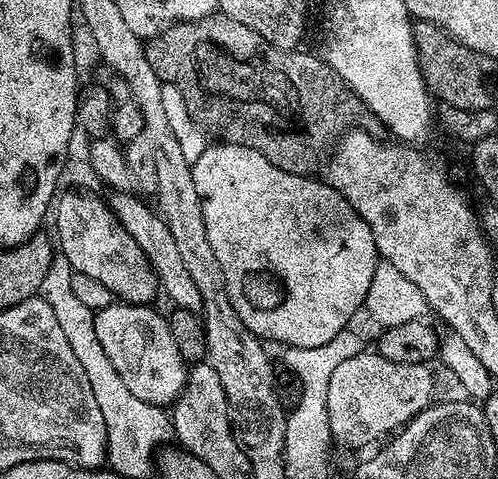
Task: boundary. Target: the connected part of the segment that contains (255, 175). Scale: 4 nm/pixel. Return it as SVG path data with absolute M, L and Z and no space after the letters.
M213 142L213 143L210 143L210 144L209 144L209 145L208 145L208 146L206 146L206 147L205 147L205 149L204 149L204 150L203 150L203 154L199 154L199 158L198 158L198 159L197 159L197 160L194 160L194 161L192 161L192 165L193 165L193 177L194 177L194 178L195 178L195 190L199 190L199 198L200 198L200 199L201 199L201 205L202 205L202 206L203 206L203 222L204 222L204 223L205 223L205 225L206 225L206 226L207 226L207 238L211 238L211 250L215 250L215 258L219 258L219 266L223 266L223 278L227 278L227 294L228 294L228 295L229 295L229 297L230 297L230 298L231 298L231 306L235 306L235 314L239 314L239 318L243 318L243 326L247 326L247 330L251 330L251 334L255 334L255 335L256 335L256 336L257 336L257 337L259 337L259 338L260 338L260 339L261 339L261 340L262 340L262 341L265 341L265 342L270 342L270 341L269 341L269 340L274 340L274 342L275 342L275 343L277 343L277 344L281 344L281 345L280 345L280 346L284 346L284 347L285 347L285 348L310 348L310 347L311 347L311 346L323 346L323 342L331 342L331 338L335 338L335 334L339 334L339 333L340 333L340 332L343 332L343 331L346 331L346 329L348 329L348 328L349 328L349 327L350 327L350 325L352 325L352 324L349 324L349 323L351 323L351 322L352 322L352 320L353 320L353 315L355 315L355 314L356 314L356 312L357 312L357 311L358 311L358 312L359 312L359 313L360 313L360 312L361 312L361 311L362 311L362 308L363 308L363 305L364 305L364 303L365 303L365 299L366 299L366 298L367 298L367 290L371 290L371 278L372 278L372 277L374 277L374 275L375 275L375 266L376 266L376 265L377 265L377 261L378 261L378 259L379 259L379 257L378 257L378 254L377 254L377 247L376 247L376 246L375 246L375 234L371 234L371 226L367 226L367 222L363 222L363 218L362 218L362 217L361 217L361 216L360 216L360 214L358 214L358 213L357 213L357 212L356 212L356 210L354 210L354 208L352 208L352 207L351 207L351 205L350 205L350 204L349 204L349 203L348 203L348 202L347 202L347 198L343 198L343 197L342 197L342 196L340 196L340 195L339 195L339 194L338 194L338 192L336 192L336 191L335 191L335 190L334 190L334 188L333 188L333 187L331 187L331 186L330 186L330 184L327 184L327 183L325 183L325 181L324 181L324 179L321 179L321 178L314 178L314 177L313 177L313 176L300 176L300 175L299 175L299 174L291 174L291 173L290 173L290 172L288 172L288 171L287 171L287 170L279 170L279 166L275 166L275 165L274 165L274 164L272 164L272 163L271 163L271 161L269 161L269 160L268 160L268 159L267 159L267 158L263 158L263 154L259 154L259 150L251 150L251 149L250 149L250 148L248 148L248 147L247 147L247 146L235 146L235 145L234 145L234 144L223 144L223 143L220 143L220 142Z

